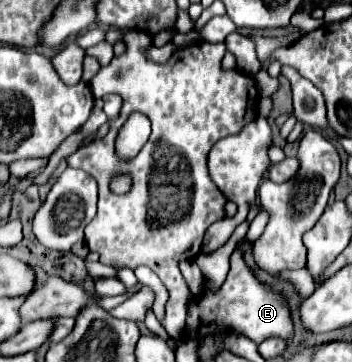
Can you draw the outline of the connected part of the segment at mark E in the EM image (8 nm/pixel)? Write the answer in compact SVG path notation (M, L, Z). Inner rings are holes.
M236 249L230 257L230 271L226 281L216 291L212 291L204 281L202 293L190 299L184 335L186 339L196 343L200 343L206 337L220 339L228 335L242 335L252 339L254 343L260 343L262 339L270 339L270 337L292 339L294 319L288 305L288 297L280 291L274 291L266 283L258 281L254 271L246 265L242 249Z

